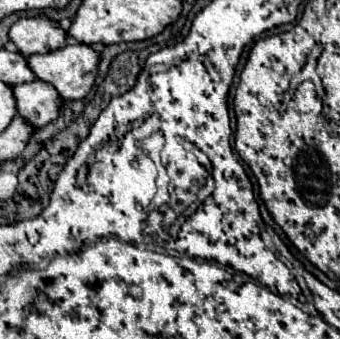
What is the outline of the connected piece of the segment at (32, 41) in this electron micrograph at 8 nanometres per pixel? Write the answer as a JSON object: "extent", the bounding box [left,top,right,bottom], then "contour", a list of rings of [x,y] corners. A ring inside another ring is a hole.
{"extent":[9,15,69,57],"contour":[[[47,15],[21,17],[17,23],[11,25],[9,37],[17,45],[19,53],[23,53],[25,57],[59,49],[69,39],[67,31],[61,29],[61,25]]]}

